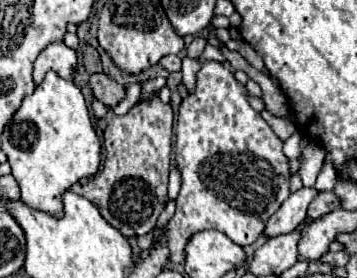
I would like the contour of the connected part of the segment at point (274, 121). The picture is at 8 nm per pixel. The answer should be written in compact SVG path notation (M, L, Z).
M263 110L261 116L265 118L265 122L273 128L273 132L275 132L283 142L295 132L295 124L293 124L289 118L275 118L275 116L271 116L267 110Z

